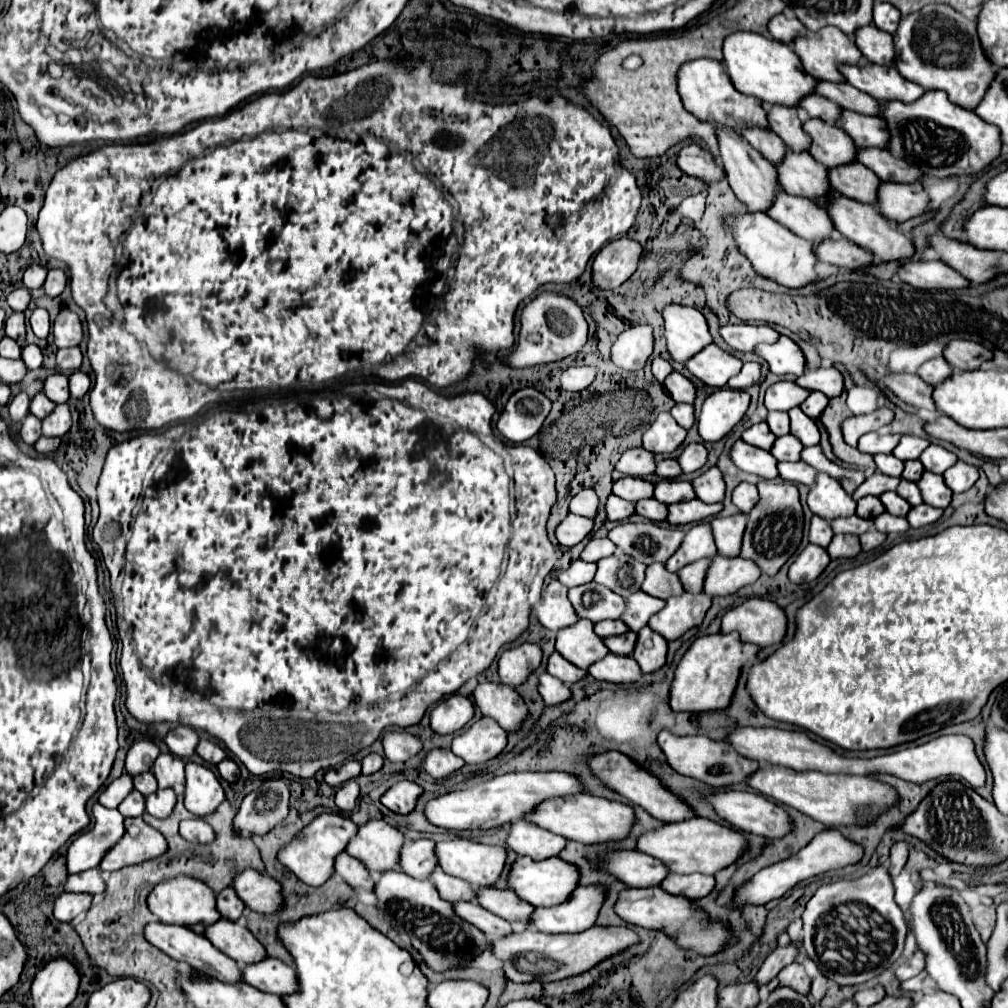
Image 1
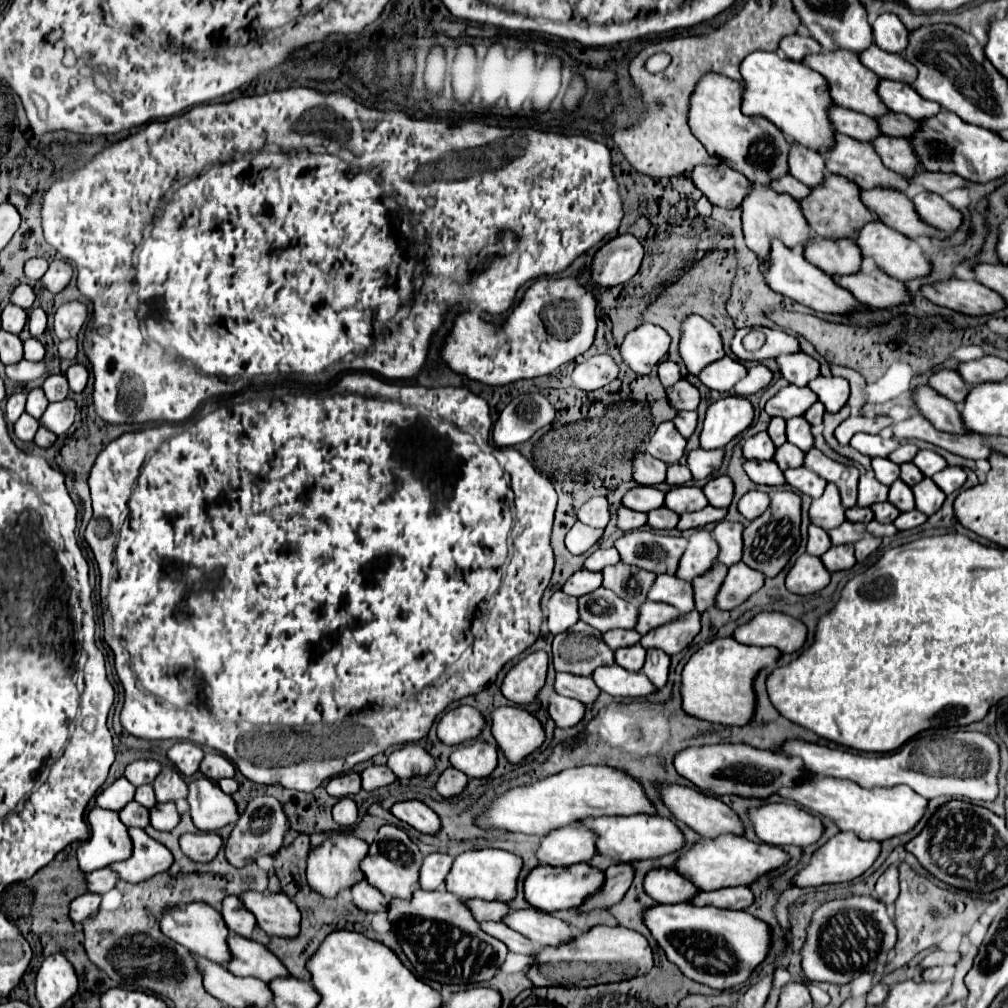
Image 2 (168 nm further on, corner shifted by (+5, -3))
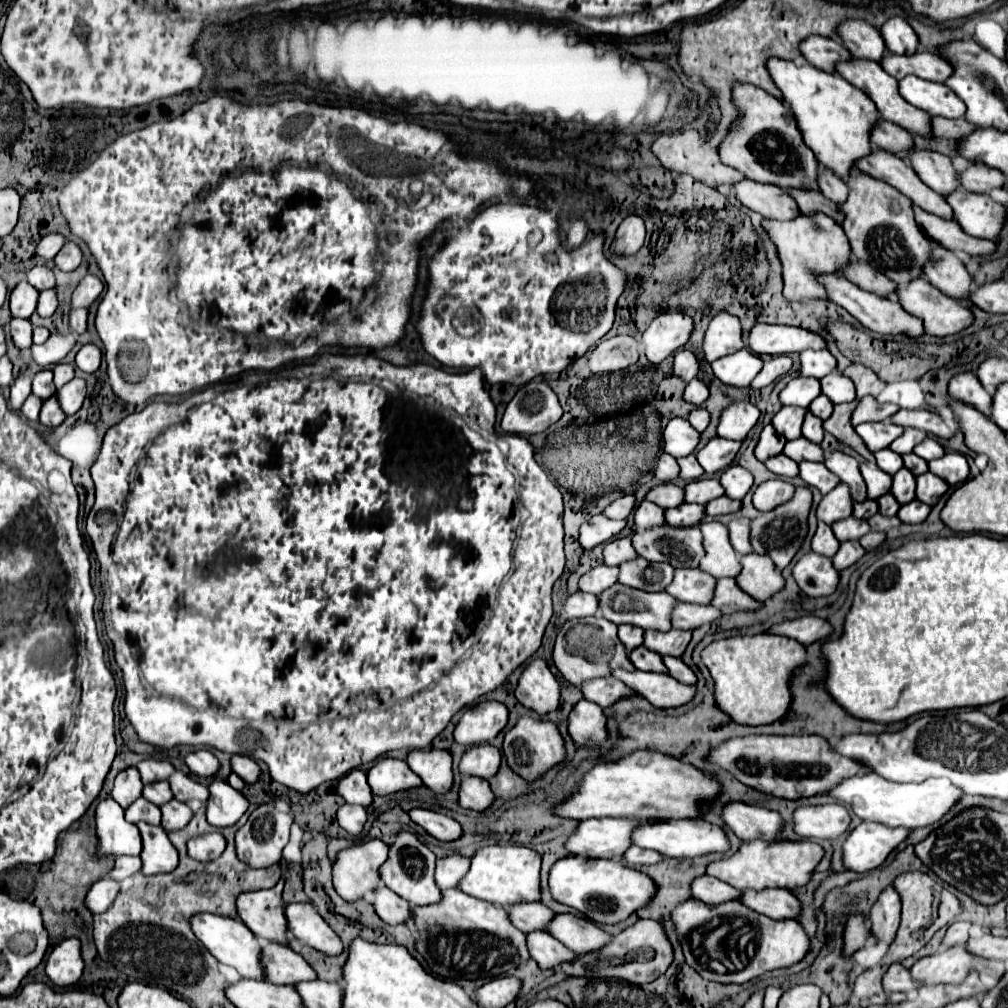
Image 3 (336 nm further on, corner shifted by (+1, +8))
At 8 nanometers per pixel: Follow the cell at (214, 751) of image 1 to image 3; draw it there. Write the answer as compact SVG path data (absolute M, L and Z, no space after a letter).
M232 755L230 759L230 767L236 775L240 775L246 783L254 783L260 777L260 767L256 765L254 759L244 757L244 755Z

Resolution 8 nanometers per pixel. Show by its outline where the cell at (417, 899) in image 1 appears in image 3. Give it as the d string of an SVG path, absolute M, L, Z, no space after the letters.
M444 889L438 903L412 907L412 923L418 931L416 951L440 979L490 981L530 959L524 933L508 921L508 913L502 907L474 899L460 889Z

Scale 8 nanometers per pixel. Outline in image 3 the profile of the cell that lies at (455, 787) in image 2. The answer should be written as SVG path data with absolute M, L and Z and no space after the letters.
M462 775L460 789L458 789L458 803L464 809L484 811L486 807L490 807L492 801L494 801L494 795L492 795L486 779L472 777L472 775Z

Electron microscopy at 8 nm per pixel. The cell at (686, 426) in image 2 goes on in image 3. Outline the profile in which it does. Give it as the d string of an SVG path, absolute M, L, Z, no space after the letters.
M696 407L690 415L688 415L688 421L690 421L690 425L696 429L696 431L704 431L706 427L708 427L708 423L710 423L710 413L706 411L706 409L702 409L702 407Z

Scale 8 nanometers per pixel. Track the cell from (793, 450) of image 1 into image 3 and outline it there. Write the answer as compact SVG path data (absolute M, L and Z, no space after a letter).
M804 437L788 441L782 453L786 453L786 455L788 455L790 459L794 459L796 463L798 463L798 461L822 461L822 449L820 449L820 445L810 443L810 441L806 441Z

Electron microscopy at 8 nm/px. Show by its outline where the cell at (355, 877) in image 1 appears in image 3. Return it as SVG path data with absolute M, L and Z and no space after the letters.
M386 885L374 889L374 911L382 921L386 923L402 923L410 919L410 905L402 897L398 897L394 891L390 891Z

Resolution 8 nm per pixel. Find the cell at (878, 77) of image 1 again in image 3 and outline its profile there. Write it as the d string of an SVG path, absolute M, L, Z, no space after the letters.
M908 75L906 79L898 81L900 95L914 107L930 113L930 115L942 115L948 119L962 117L966 111L966 105L942 83L918 79L916 75Z

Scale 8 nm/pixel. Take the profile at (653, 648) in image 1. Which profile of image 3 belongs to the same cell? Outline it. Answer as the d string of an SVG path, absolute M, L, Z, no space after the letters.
M662 657L668 673L678 679L680 683L686 683L686 685L694 685L696 683L696 675L682 663L682 659L678 657Z

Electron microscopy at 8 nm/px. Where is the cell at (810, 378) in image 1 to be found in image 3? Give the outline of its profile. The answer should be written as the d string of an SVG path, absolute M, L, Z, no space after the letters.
M832 371L830 375L822 377L820 383L822 383L822 393L826 393L832 403L848 403L856 399L856 389L852 379L844 377L838 371Z

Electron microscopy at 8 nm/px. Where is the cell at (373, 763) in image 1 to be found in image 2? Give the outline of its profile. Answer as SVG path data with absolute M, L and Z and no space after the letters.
M370 766L362 772L362 788L372 792L378 790L382 786L394 784L398 778L392 774L392 770L388 766Z

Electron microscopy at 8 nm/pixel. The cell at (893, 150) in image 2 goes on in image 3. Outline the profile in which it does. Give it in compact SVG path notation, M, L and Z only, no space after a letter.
M910 149L904 155L904 161L916 171L916 175L936 193L946 195L958 189L956 169L950 163L950 157L930 151L930 149Z

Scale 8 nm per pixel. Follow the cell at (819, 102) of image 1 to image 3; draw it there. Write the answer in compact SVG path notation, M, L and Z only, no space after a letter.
M878 119L878 123L870 131L870 143L878 145L880 149L892 151L894 155L902 155L912 147L912 137L904 127L898 127L890 121Z

